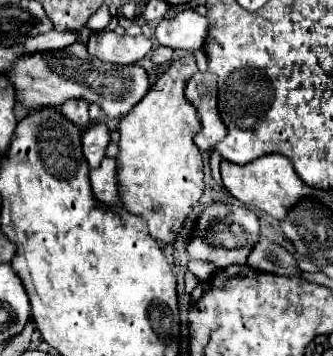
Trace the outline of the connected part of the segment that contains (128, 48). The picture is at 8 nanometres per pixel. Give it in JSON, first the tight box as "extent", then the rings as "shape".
{"extent":[88,30,152,64],"shape":[[[112,30],[92,32],[88,38],[88,52],[108,64],[136,64],[152,50],[152,42],[140,36],[118,36]]]}

